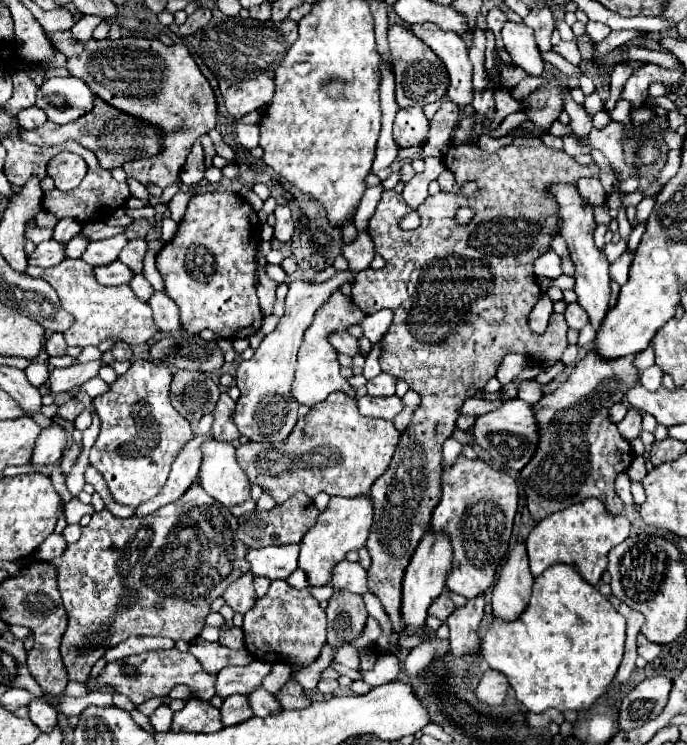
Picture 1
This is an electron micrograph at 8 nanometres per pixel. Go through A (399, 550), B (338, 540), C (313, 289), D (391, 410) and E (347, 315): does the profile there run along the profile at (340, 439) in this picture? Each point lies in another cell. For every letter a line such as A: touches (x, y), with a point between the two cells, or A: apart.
A: touches (388, 467)
B: touches (350, 497)
C: touches (281, 440)
D: touches (369, 416)
E: touches (334, 392)

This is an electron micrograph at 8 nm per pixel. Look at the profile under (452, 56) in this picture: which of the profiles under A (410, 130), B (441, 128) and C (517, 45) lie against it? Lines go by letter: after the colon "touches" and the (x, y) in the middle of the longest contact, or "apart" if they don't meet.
A: apart
B: touches (454, 103)
C: apart

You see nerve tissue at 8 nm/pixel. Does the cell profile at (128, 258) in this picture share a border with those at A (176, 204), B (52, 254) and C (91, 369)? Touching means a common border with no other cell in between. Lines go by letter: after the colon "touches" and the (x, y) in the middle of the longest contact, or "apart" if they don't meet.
A: apart
B: apart
C: apart

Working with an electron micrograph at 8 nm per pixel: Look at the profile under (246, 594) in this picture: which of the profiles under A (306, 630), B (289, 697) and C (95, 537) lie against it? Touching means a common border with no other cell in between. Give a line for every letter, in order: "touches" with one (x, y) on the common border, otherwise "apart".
A: touches (252, 606)
B: apart
C: touches (234, 581)

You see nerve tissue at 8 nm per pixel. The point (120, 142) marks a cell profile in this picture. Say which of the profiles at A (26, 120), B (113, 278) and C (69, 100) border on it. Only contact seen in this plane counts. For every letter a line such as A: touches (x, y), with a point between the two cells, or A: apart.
A: touches (34, 129)
B: apart
C: touches (77, 118)

